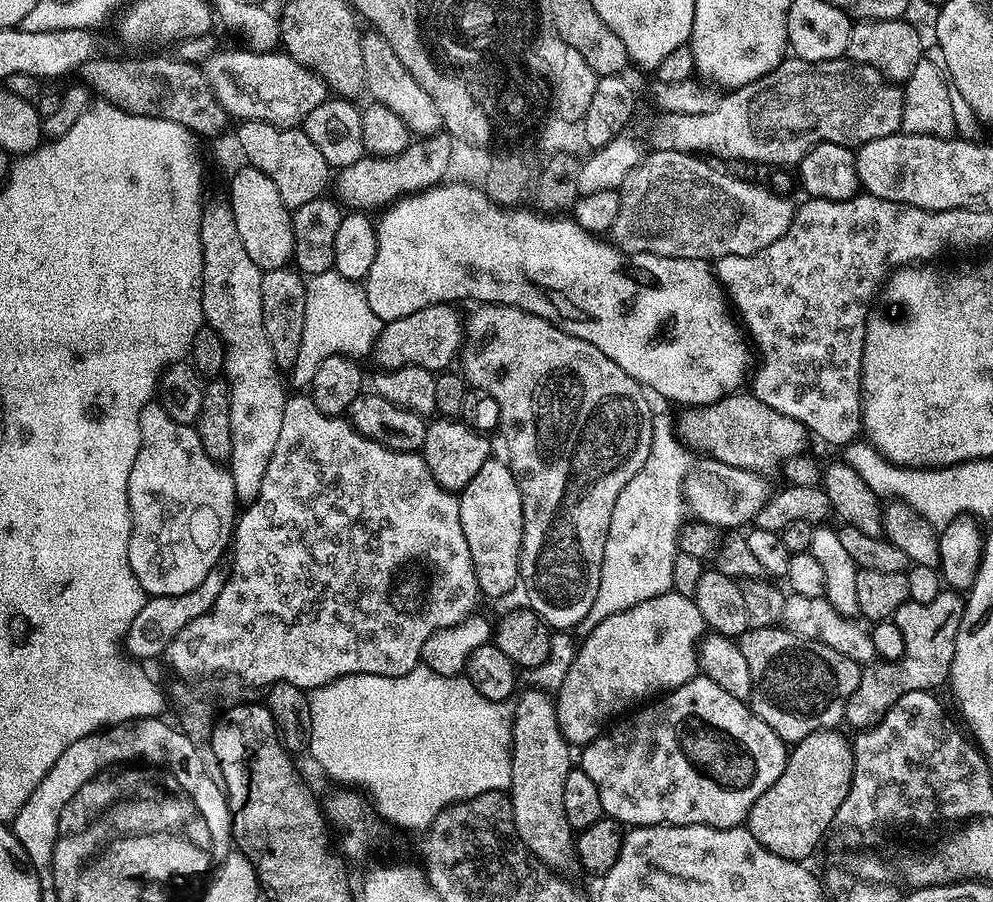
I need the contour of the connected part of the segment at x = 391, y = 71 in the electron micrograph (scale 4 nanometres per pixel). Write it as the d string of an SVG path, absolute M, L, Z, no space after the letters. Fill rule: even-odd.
M375 30L365 31L360 38L360 49L367 95L372 95L369 97L375 103L387 106L392 113L398 114L398 118L402 118L402 122L406 122L406 126L417 137L423 138L441 131L440 118L433 99L414 82L413 74L406 70L406 66L402 66L398 54L394 54L384 35Z

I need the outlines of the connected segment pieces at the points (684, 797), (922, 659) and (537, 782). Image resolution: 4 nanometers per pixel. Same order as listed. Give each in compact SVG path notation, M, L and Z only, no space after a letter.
M698 674L693 680L686 682L681 688L675 688L663 698L653 699L637 707L631 714L625 715L619 722L613 723L591 742L583 745L578 752L578 766L594 781L594 786L598 786L598 795L602 797L602 810L605 817L611 817L621 826L705 824L711 828L735 828L745 823L754 802L778 780L787 764L788 755L789 749L784 739L774 730L770 730L770 726L766 726L766 722L762 722L762 718L758 718L745 701L734 698L734 694L726 694L726 690L718 686L718 682Z
M942 590L937 594L936 598L931 599L925 605L908 599L905 604L898 606L898 610L894 610L894 614L890 619L898 626L898 630L902 630L902 642L906 642L904 657L898 662L873 662L861 671L860 685L858 686L858 690L848 699L843 723L845 725L849 724L852 730L870 728L887 714L890 706L894 706L894 702L898 702L898 698L902 698L902 694L936 690L936 687L943 680L945 683L952 671L956 631L962 622L963 613L964 600L961 593L956 590Z
M528 686L528 689L526 689L524 693L522 692L523 691L515 697L514 705L516 704L516 709L513 707L510 712L510 719L512 721L512 787L510 789L510 795L512 797L512 809L514 810L514 826L516 827L516 833L520 841L522 841L543 864L560 866L556 864L564 864L568 859L572 860L574 856L574 830L566 822L566 810L562 810L562 785L566 782L566 774L574 766L574 752L558 726L555 699L553 699L545 689L537 686Z

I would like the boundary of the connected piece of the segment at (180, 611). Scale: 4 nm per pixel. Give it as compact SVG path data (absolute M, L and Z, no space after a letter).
M217 567L210 570L202 586L194 586L190 594L153 596L145 599L142 610L138 610L134 622L130 622L127 632L124 633L123 651L125 648L129 652L127 655L136 662L147 662L146 660L152 660L155 656L163 657L167 653L170 642L178 634L178 630L186 630L186 626L194 622L194 618L202 618L202 614L212 611L218 594L222 594L225 579L225 573Z

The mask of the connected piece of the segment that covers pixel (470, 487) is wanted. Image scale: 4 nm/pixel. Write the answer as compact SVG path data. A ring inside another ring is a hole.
M490 458L470 478L470 482L459 493L462 534L466 534L466 546L474 558L474 572L480 591L487 596L504 596L517 591L520 584L520 551L524 533L524 511L522 494L512 469L503 459Z

